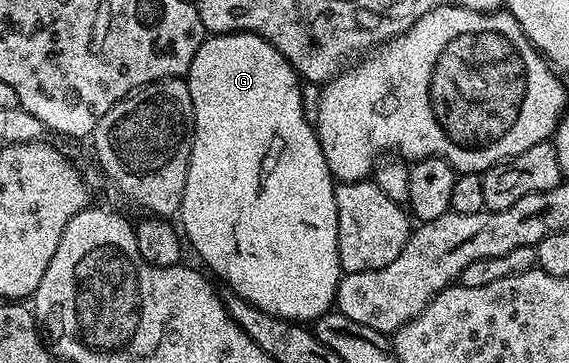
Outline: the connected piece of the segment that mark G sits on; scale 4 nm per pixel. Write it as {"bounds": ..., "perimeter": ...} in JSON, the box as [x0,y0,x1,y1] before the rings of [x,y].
{"bounds":[178,33,342,322],"perimeter":[[[218,33],[205,36],[190,63],[186,80],[190,91],[190,103],[194,107],[194,127],[190,167],[186,171],[186,191],[182,195],[178,221],[181,221],[179,224],[182,226],[187,244],[196,248],[197,255],[232,288],[231,292],[243,301],[248,301],[254,307],[287,321],[315,322],[317,317],[333,308],[336,288],[340,286],[342,276],[338,255],[337,182],[326,163],[326,155],[322,155],[320,140],[317,139],[313,122],[305,110],[300,74],[273,45],[266,43],[266,39],[253,33]]]}

